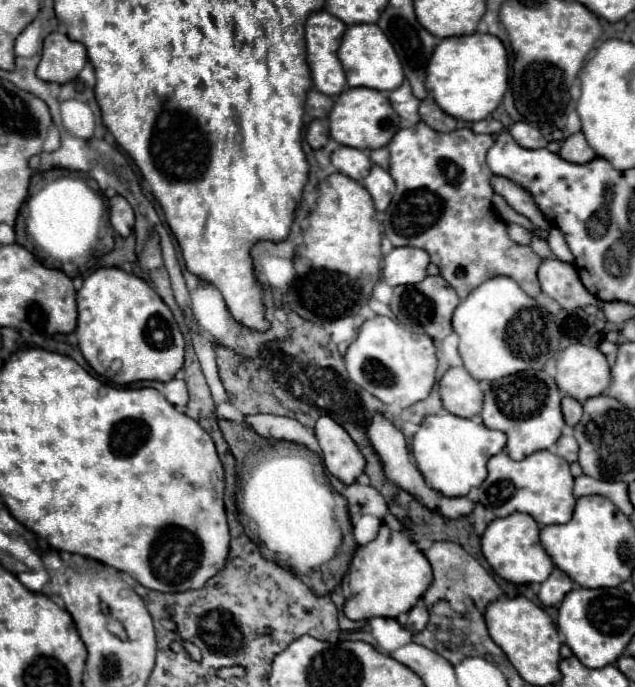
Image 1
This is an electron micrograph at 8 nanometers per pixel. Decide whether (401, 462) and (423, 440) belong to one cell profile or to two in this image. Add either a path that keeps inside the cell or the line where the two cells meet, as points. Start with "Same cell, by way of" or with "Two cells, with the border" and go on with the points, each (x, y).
Two cells, with the border (409, 442), (409, 449), (411, 453)

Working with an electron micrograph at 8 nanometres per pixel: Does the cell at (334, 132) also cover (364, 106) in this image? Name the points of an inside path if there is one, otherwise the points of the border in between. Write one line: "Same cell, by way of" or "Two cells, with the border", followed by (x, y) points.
Same cell, by way of (334, 128), (344, 124)

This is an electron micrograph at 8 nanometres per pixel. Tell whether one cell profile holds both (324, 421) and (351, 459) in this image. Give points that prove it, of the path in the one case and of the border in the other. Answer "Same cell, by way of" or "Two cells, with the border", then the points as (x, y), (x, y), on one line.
Same cell, by way of (337, 443)

